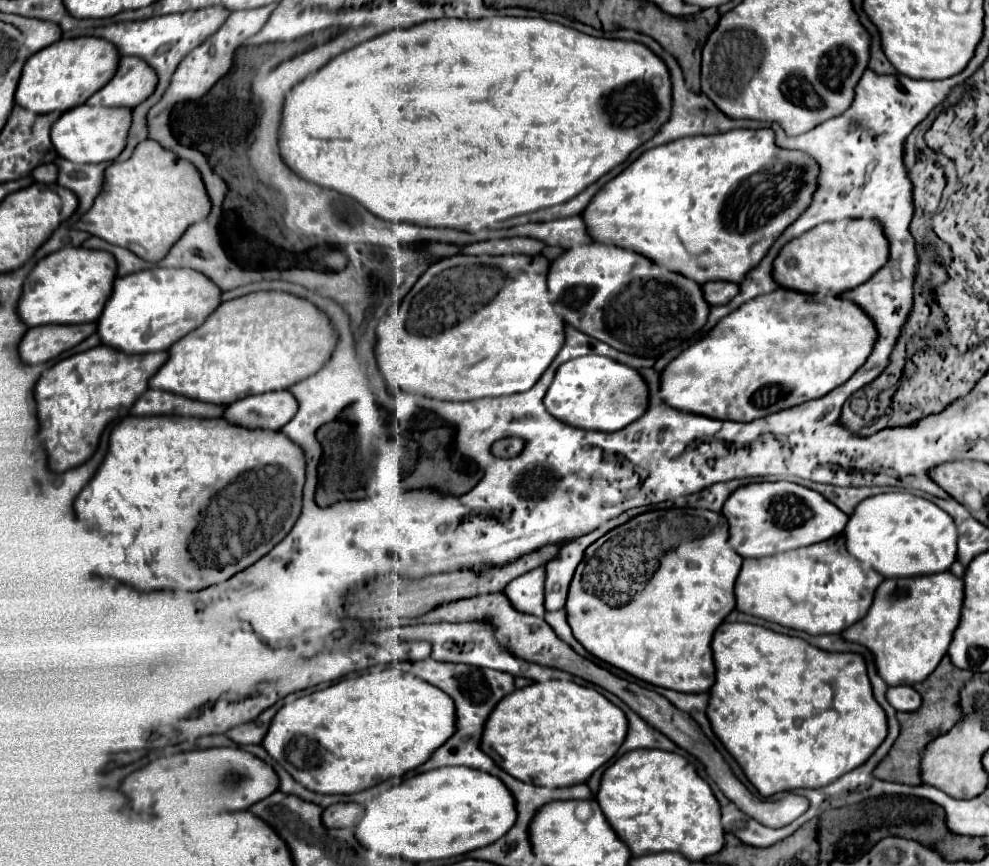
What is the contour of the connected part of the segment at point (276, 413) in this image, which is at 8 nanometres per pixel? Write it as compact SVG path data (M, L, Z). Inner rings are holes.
M271 391L265 395L249 395L225 409L225 419L247 429L273 429L279 431L299 405L289 391Z

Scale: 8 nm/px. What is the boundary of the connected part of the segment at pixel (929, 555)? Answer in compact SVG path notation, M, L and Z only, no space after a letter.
M883 493L861 501L845 527L847 549L883 577L917 577L949 571L957 559L957 527L935 503L911 493Z

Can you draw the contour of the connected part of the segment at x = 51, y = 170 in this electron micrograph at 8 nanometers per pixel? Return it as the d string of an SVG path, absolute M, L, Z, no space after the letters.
M47 163L47 165L41 165L33 171L33 179L39 183L55 183L57 173L59 173L59 167L55 163Z

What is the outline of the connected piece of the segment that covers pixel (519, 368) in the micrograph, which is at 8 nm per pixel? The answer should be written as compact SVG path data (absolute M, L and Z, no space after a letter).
M455 255L441 259L433 263L411 287L407 297L401 301L401 305L393 305L387 313L387 317L377 325L377 363L379 369L389 385L391 391L401 389L407 393L421 393L433 399L441 401L471 401L479 397L499 397L499 395L511 395L531 389L539 377L545 373L545 369L551 365L551 361L557 357L565 343L565 319L559 315L553 305L549 303L549 291L547 291L547 273L549 273L549 259L545 255Z

